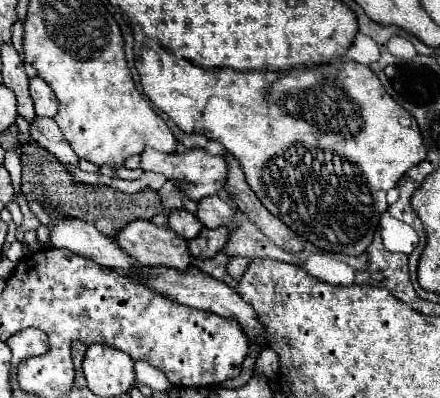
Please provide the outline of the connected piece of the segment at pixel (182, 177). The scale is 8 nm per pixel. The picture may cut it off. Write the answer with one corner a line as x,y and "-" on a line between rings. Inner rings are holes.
145,147
141,153
141,169
143,171
157,171
163,173
169,181
173,181
180,189
185,191
191,199
199,201
205,195
221,193
225,175
227,175
227,163
223,157
209,155
205,149
189,149
189,151
173,151
173,153
159,153
151,147

